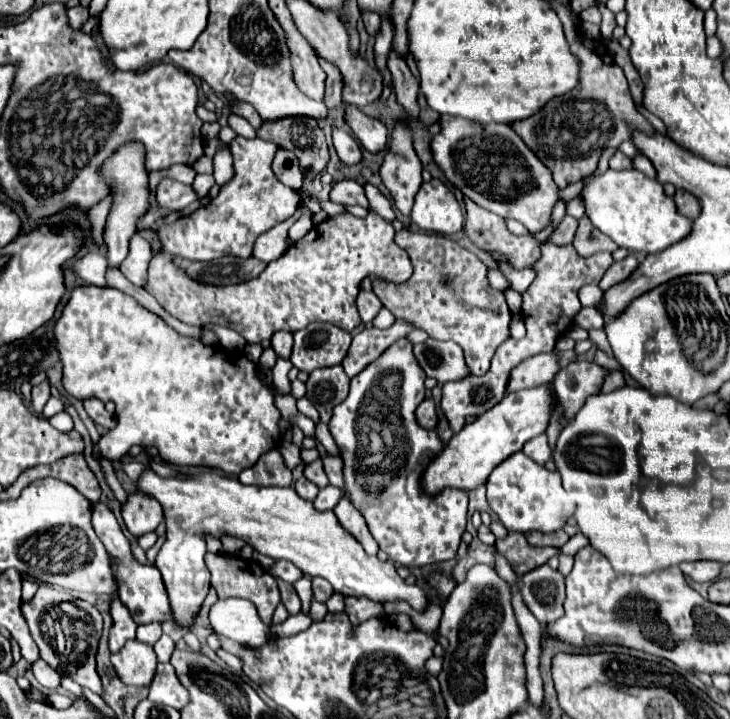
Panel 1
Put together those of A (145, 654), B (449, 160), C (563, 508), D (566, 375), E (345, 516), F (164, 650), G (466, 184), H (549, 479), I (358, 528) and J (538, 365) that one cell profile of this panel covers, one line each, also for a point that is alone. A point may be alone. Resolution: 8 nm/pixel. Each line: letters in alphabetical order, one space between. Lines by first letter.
A
B G
C H
D
E I
F
J

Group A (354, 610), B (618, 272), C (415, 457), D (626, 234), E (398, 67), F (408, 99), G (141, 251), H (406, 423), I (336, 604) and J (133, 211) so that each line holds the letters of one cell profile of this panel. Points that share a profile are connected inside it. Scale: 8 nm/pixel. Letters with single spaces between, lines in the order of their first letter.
A
B
C H
D
E F
G
I
J

